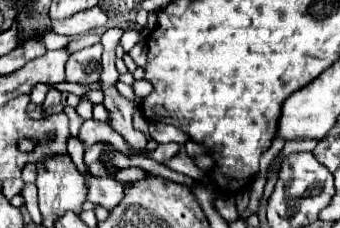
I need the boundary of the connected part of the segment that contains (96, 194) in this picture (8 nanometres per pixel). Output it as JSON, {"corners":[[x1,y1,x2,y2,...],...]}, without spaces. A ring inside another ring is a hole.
{"corners":[[92,175,86,185,88,185,88,201,94,205,102,205,108,211,112,211,124,199,124,187,114,179,100,179]]}

